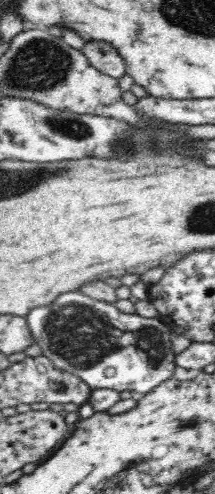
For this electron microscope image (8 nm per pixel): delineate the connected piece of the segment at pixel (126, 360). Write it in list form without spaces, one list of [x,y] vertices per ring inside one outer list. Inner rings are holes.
[[[82,292],[60,294],[52,304],[28,312],[26,322],[34,344],[41,348],[42,355],[56,368],[75,374],[93,389],[112,389],[118,392],[131,390],[139,397],[152,392],[159,384],[170,379],[176,368],[170,327],[158,316],[146,318],[137,313],[124,313],[113,303],[84,296]]]

